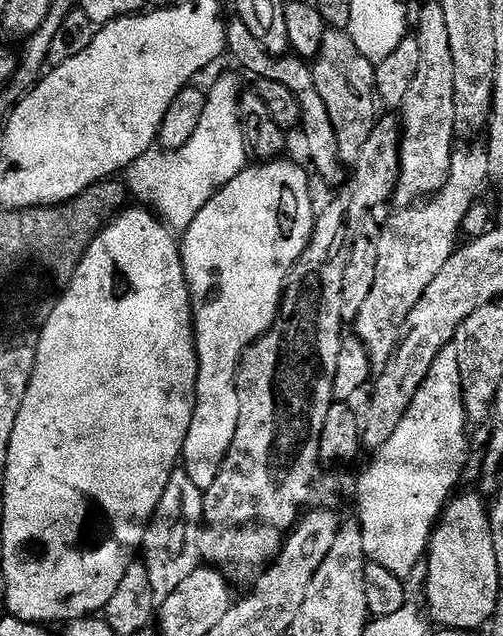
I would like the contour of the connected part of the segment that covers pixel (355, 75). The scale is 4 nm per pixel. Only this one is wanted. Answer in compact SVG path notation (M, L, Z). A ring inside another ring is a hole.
M333 29L327 30L320 45L320 53L312 61L314 88L328 109L328 121L336 131L338 157L346 165L354 164L376 122L374 69L375 64L364 58L360 49L356 49L346 31Z

